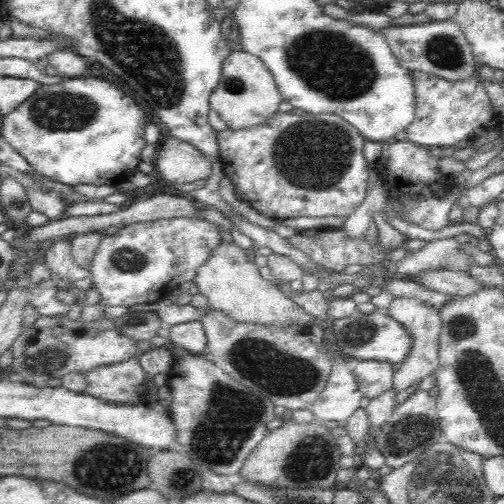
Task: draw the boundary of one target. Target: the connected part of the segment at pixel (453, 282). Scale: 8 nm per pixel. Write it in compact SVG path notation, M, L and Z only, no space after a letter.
M452 270L426 271L413 275L410 279L428 290L435 290L454 297L466 296L486 287L474 280L469 272Z

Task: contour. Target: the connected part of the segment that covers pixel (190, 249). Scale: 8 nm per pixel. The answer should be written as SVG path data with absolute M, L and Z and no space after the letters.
M164 218L138 222L123 226L116 234L105 235L100 241L89 268L93 284L100 293L100 304L82 307L79 319L94 322L103 316L106 306L132 306L132 304L154 304L166 300L167 296L182 282L194 282L198 268L210 258L212 250L220 244L220 227L204 218Z

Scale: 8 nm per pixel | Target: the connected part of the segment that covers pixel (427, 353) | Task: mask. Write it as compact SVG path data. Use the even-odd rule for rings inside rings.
M394 298L386 312L396 322L399 322L411 336L411 349L403 360L399 369L394 372L393 385L394 393L400 394L408 388L416 388L420 381L430 374L434 374L439 361L439 334L441 331L441 318L439 310L434 309L419 300L411 298Z

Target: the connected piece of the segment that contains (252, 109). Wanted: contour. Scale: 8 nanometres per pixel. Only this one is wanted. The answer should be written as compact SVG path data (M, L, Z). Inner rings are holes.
M232 51L224 60L221 77L210 95L209 105L222 117L227 127L239 129L268 120L278 111L281 101L274 77L260 58L243 51Z

